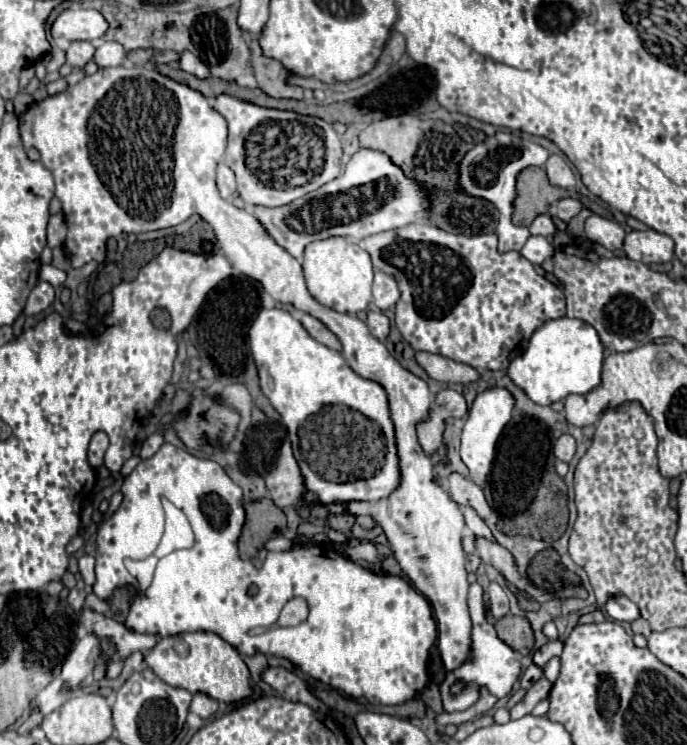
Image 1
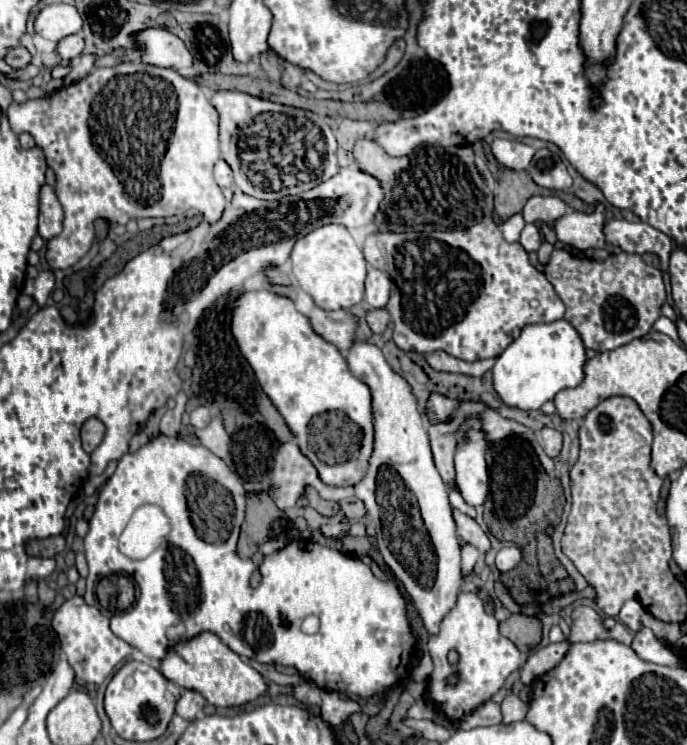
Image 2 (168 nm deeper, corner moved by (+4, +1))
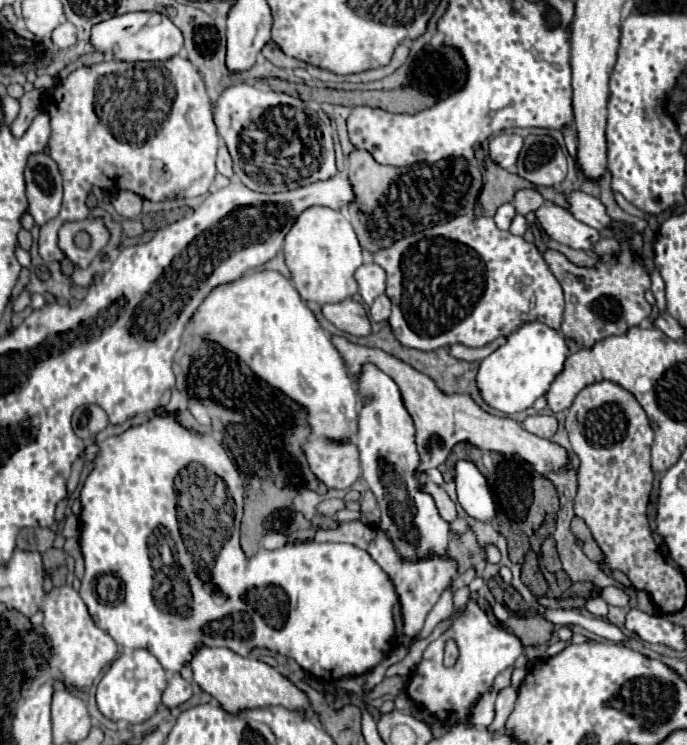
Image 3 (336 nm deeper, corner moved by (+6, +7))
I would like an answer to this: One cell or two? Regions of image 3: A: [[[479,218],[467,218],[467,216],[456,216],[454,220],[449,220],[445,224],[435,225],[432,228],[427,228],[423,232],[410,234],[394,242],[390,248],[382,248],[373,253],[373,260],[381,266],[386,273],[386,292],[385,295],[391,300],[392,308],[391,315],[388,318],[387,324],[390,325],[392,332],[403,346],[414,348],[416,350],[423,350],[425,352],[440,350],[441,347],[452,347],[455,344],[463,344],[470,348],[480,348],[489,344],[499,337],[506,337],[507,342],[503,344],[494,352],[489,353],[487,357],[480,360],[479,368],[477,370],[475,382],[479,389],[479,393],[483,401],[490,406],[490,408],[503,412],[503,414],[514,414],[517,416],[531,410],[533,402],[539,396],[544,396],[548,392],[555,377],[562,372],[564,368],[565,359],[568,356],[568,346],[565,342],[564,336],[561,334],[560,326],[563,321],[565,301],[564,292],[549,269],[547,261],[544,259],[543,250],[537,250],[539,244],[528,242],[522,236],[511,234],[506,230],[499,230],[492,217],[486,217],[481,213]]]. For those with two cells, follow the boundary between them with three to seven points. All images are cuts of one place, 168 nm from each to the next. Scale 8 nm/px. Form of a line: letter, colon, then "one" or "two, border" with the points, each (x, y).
A: two, border (559, 331), (541, 321), (534, 320), (523, 323), (515, 331), (505, 336)

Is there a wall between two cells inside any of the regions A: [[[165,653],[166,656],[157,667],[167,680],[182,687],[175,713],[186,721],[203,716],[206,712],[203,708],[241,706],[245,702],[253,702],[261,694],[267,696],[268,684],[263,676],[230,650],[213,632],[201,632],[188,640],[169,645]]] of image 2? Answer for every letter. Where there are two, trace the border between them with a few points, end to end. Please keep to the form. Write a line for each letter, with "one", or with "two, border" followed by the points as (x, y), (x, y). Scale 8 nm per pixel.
A: two, border (182, 689), (194, 689), (209, 706)

